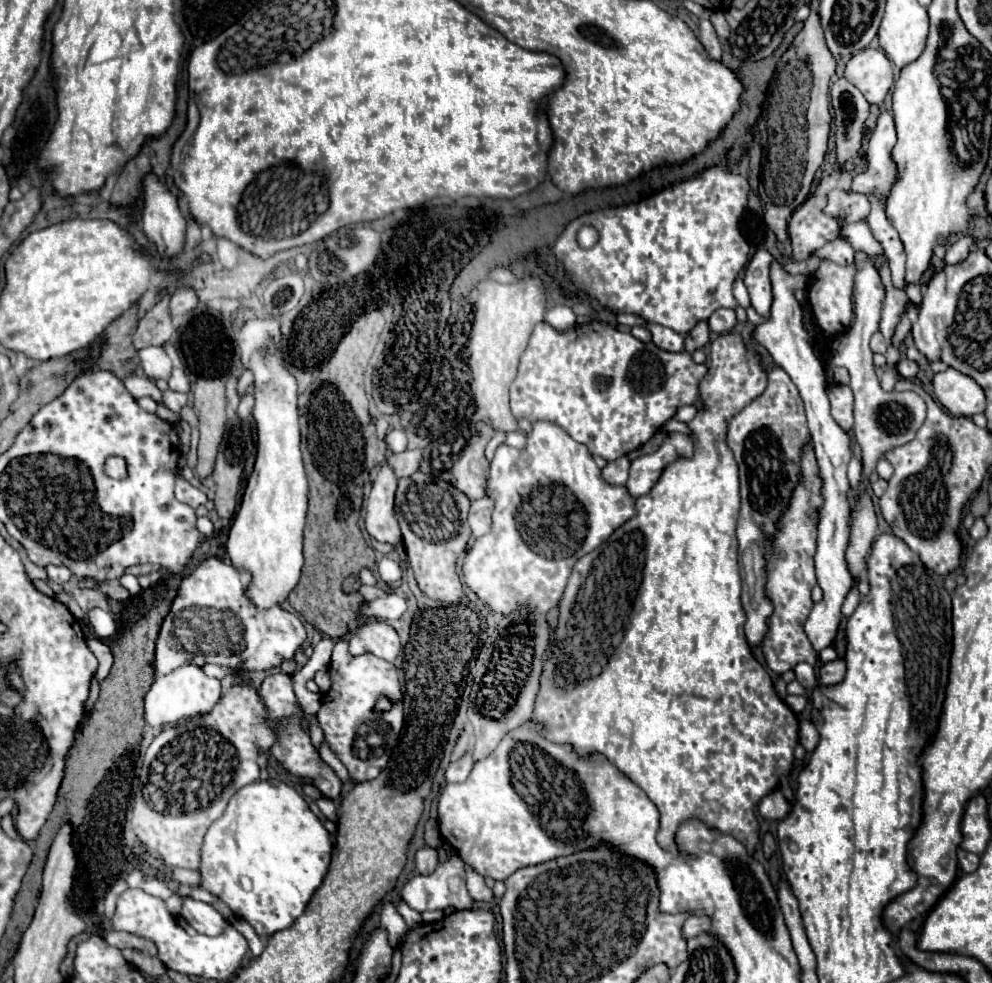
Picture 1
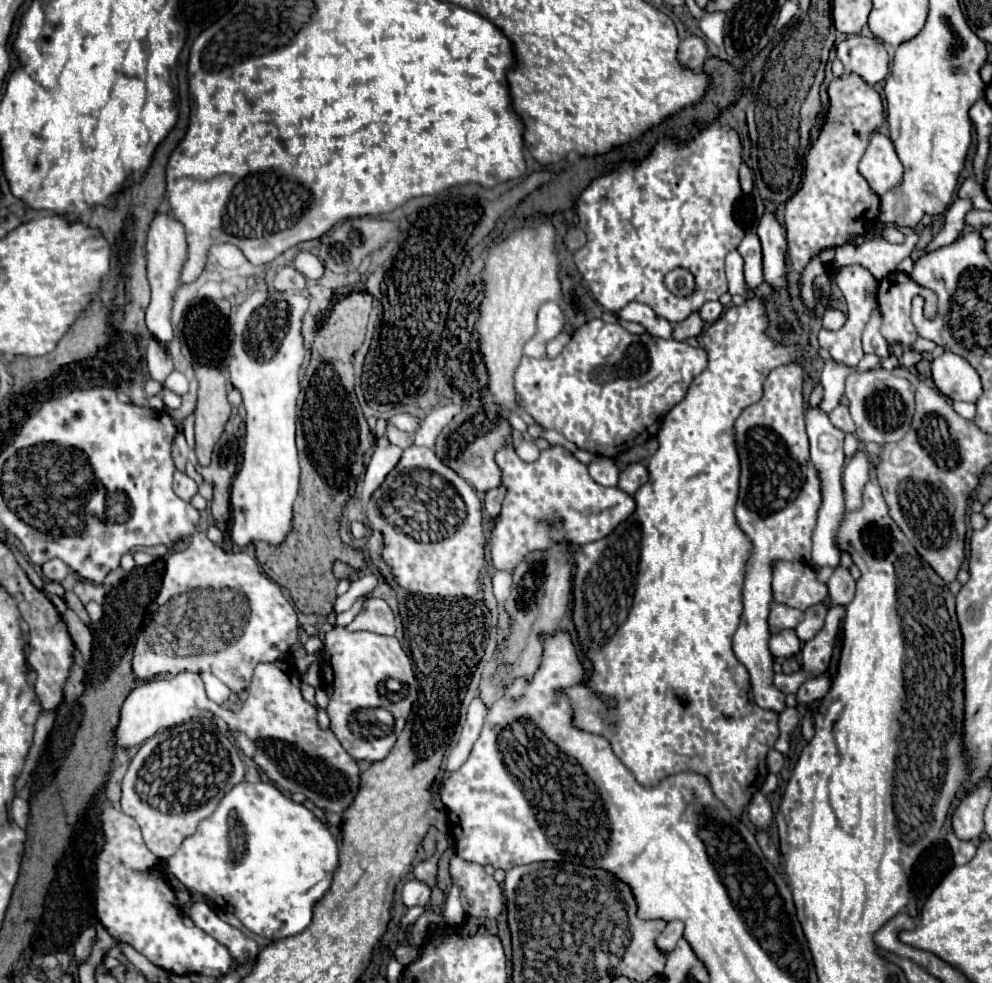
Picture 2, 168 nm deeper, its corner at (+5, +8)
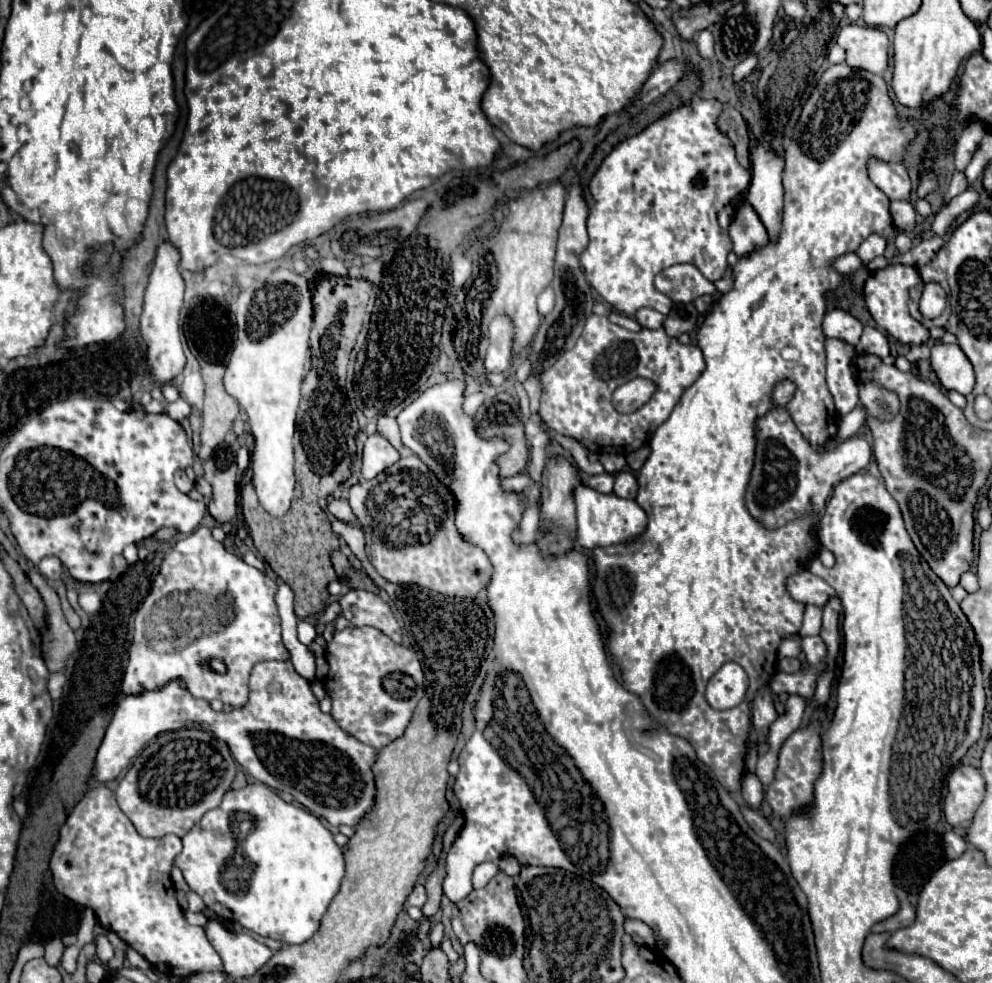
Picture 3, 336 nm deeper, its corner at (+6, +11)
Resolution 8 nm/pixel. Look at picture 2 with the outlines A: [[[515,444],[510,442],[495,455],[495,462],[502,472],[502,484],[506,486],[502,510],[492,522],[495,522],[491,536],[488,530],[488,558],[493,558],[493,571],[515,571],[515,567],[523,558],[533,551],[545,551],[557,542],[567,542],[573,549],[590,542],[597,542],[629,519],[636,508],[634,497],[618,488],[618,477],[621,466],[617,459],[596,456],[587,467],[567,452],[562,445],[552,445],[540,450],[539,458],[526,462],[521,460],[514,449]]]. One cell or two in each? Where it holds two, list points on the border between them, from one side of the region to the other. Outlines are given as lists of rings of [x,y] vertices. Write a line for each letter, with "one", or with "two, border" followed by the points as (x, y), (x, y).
A: two, border (588, 467), (588, 474), (599, 484), (617, 487)

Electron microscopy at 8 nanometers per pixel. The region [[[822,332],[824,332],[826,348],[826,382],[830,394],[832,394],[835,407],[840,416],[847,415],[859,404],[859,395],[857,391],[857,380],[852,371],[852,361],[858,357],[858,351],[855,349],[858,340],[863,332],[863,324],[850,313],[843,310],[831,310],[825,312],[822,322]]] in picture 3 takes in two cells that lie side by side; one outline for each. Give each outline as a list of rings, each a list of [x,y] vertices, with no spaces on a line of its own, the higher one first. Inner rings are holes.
[[[831,310],[825,312],[822,332],[827,338],[843,339],[855,346],[863,332],[863,324],[846,311]]]
[[[826,338],[826,382],[840,416],[847,415],[859,404],[857,380],[852,361],[858,357],[855,346],[843,339]]]

